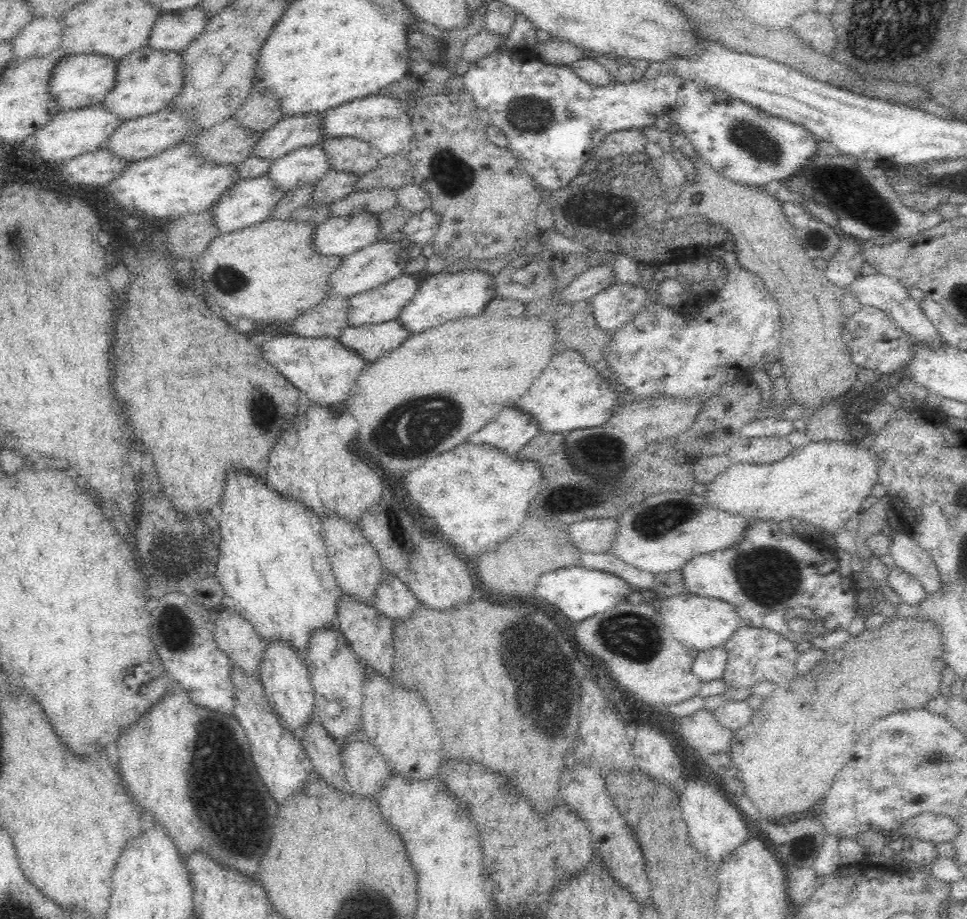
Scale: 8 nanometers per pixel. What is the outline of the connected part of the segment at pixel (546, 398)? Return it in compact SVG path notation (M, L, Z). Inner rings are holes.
M566 350L562 354L554 354L550 364L546 364L544 372L534 380L534 384L528 388L524 396L514 404L522 412L526 412L537 424L542 432L566 433L576 429L597 427L604 424L612 414L612 411L622 402L617 399L617 392L612 391L614 385L606 373L596 373L592 365L584 364L583 356L577 350Z

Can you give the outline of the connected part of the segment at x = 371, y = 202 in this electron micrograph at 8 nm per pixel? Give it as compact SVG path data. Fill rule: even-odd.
M372 188L368 192L353 191L331 203L328 214L334 217L352 216L362 212L379 213L396 205L396 202L395 190L389 188Z

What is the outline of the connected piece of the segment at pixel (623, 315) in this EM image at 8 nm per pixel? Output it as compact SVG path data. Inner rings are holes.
M616 284L591 296L588 301L600 330L608 333L628 322L652 297L648 291L639 286Z

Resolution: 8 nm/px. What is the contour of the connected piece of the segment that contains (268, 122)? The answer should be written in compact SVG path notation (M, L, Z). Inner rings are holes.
M251 91L242 107L234 111L231 118L250 132L263 132L274 126L282 116L271 94Z

